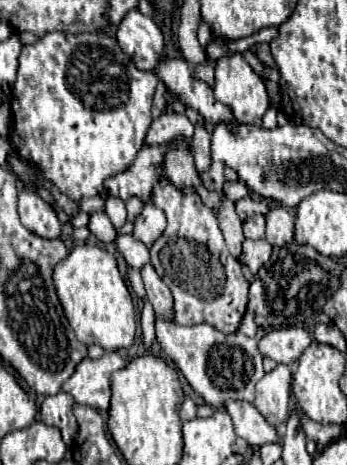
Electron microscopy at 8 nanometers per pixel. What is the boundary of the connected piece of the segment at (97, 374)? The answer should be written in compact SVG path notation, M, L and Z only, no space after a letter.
M117 351L103 353L99 359L85 357L61 389L71 393L79 405L107 411L111 399L109 377L113 371L123 369L125 365L125 359Z

